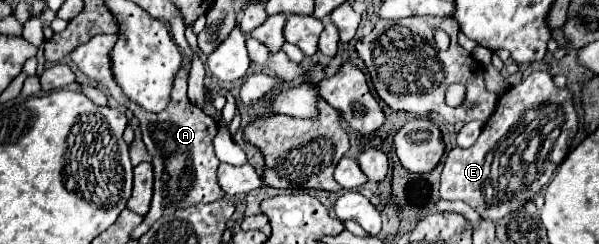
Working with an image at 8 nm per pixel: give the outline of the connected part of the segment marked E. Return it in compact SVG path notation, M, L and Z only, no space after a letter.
M531 72L499 98L495 114L487 120L475 146L467 150L453 148L445 156L441 198L463 200L483 218L499 222L523 202L529 202L551 180L571 150L577 126L571 92L557 88L547 72Z

